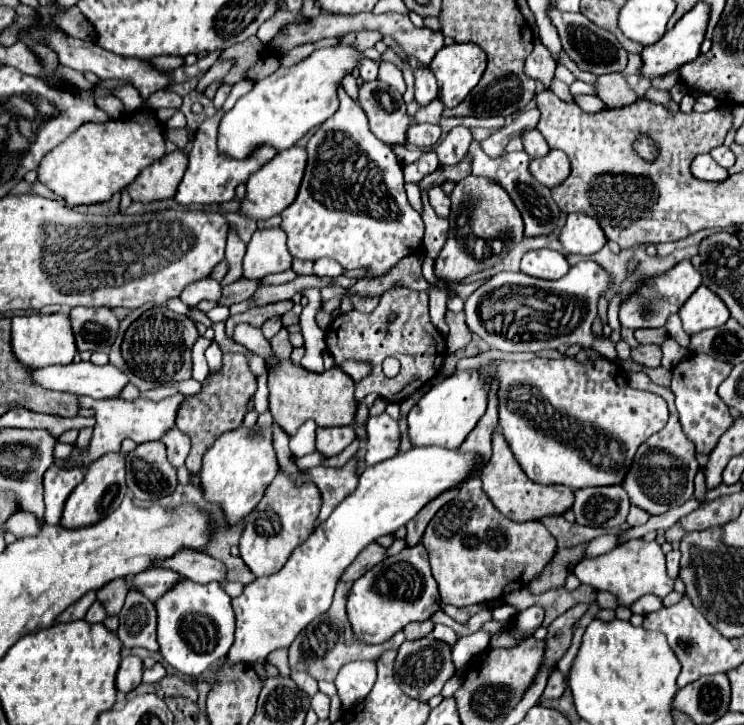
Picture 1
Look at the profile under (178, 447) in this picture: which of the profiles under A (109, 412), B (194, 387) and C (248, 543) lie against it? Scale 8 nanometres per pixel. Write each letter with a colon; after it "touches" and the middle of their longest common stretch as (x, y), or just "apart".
A: touches (167, 431)
B: apart
C: apart

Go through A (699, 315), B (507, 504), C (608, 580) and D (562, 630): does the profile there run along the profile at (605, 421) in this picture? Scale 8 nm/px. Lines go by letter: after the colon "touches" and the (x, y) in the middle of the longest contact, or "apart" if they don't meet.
A: apart
B: touches (523, 469)
C: apart
D: apart

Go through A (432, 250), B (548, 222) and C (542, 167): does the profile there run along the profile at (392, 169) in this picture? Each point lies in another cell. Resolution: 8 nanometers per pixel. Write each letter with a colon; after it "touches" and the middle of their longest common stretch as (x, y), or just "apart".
A: touches (423, 233)
B: apart
C: apart

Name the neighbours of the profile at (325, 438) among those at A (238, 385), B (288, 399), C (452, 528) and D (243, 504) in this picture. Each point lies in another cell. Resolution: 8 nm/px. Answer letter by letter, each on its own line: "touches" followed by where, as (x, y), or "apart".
A: apart
B: touches (335, 426)
C: apart
D: apart

